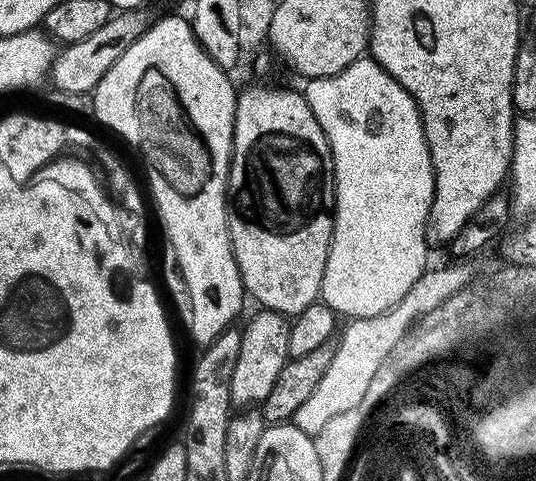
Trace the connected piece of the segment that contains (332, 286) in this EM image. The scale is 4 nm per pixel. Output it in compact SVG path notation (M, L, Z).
M365 55L337 77L314 77L302 92L332 148L336 173L336 211L330 255L320 297L336 315L374 317L396 307L414 281L429 268L430 246L424 239L426 219L434 199L434 171L416 100L371 56Z

